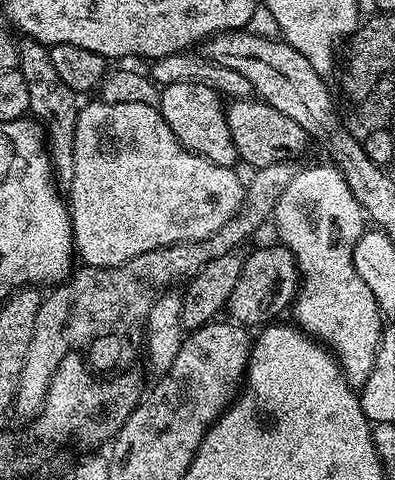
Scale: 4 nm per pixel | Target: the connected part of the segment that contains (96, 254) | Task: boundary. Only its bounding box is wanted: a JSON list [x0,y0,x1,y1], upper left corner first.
[66,99,246,269]

